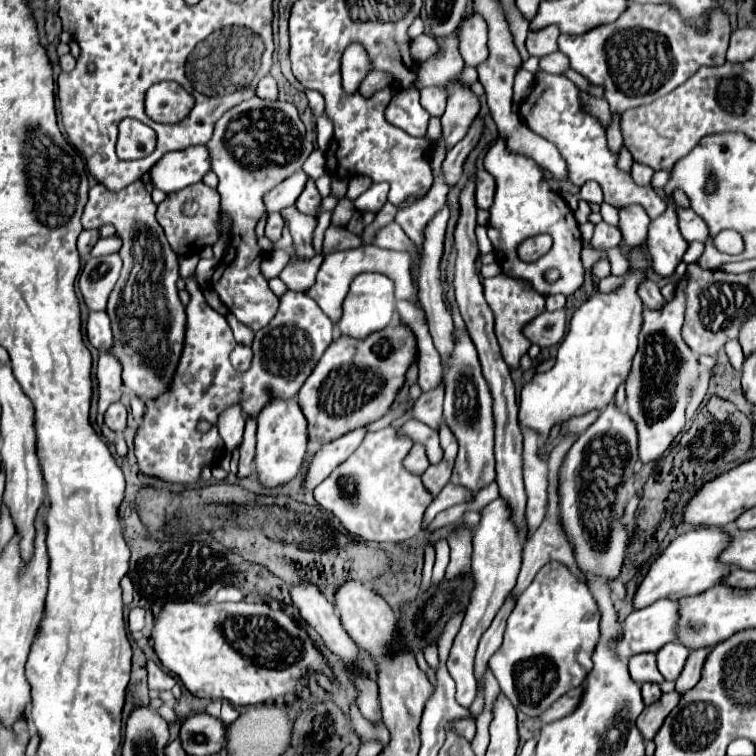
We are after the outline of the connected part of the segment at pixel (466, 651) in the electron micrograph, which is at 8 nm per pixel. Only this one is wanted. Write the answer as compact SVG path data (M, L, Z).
M497 497L481 511L481 523L473 535L471 569L473 569L475 587L471 591L471 599L469 599L469 607L467 607L463 625L455 637L455 643L451 649L451 659L447 659L447 669L453 677L453 681L457 683L455 699L461 707L469 707L475 699L475 691L477 691L477 681L473 675L475 651L477 651L483 631L491 625L495 611L499 611L499 607L503 605L507 591L511 591L511 587L515 587L515 581L517 581L517 575L521 569L521 553L523 553L523 543L517 535L515 523L511 521L511 507L507 507L507 501L503 497Z

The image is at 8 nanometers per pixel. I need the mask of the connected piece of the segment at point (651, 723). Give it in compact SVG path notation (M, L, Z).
M677 691L663 693L659 701L655 701L653 705L649 705L649 707L643 709L643 715L637 717L635 725L637 725L637 729L639 729L639 733L641 733L641 737L643 737L645 741L649 741L649 739L653 739L653 737L657 735L657 731L661 729L665 717L667 717L667 715L671 713L671 709L679 703L679 697L681 697L681 695L679 695Z

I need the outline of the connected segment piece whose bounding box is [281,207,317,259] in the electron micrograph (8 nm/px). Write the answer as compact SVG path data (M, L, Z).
M287 207L287 211L281 211L281 215L289 223L295 255L301 259L315 257L313 231L317 227L317 219L311 219L309 215L299 215L299 211L295 207Z

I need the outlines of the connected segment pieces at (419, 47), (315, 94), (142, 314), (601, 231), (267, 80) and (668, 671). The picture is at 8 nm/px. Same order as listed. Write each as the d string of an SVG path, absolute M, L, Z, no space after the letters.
M421 35L411 41L411 57L421 63L423 59L429 59L437 51L437 41L431 35Z
M307 89L307 99L309 99L309 105L311 105L311 111L313 115L321 115L321 111L325 109L325 101L323 101L323 95L319 91L313 91L313 89Z
M137 179L119 191L109 191L105 185L93 185L81 217L85 229L99 229L105 223L113 223L115 233L123 241L119 253L123 259L121 277L107 303L107 315L115 335L111 355L123 365L123 385L143 399L167 391L167 383L171 383L175 363L179 361L179 351L183 349L185 323L185 307L177 295L177 255L165 239L165 233L155 219L155 211L157 205L147 193L145 183Z
M601 221L595 225L595 233L593 233L593 239L591 239L593 247L599 249L599 251L607 251L611 247L617 247L621 243L621 235L619 235L619 229Z
M271 75L263 77L259 81L259 87L257 87L257 95L263 97L263 99L277 99L277 83Z
M667 643L665 647L661 647L657 651L657 665L659 665L659 671L661 675L667 679L667 681L675 681L683 667L685 667L685 661L687 661L687 647L679 647L679 643Z

